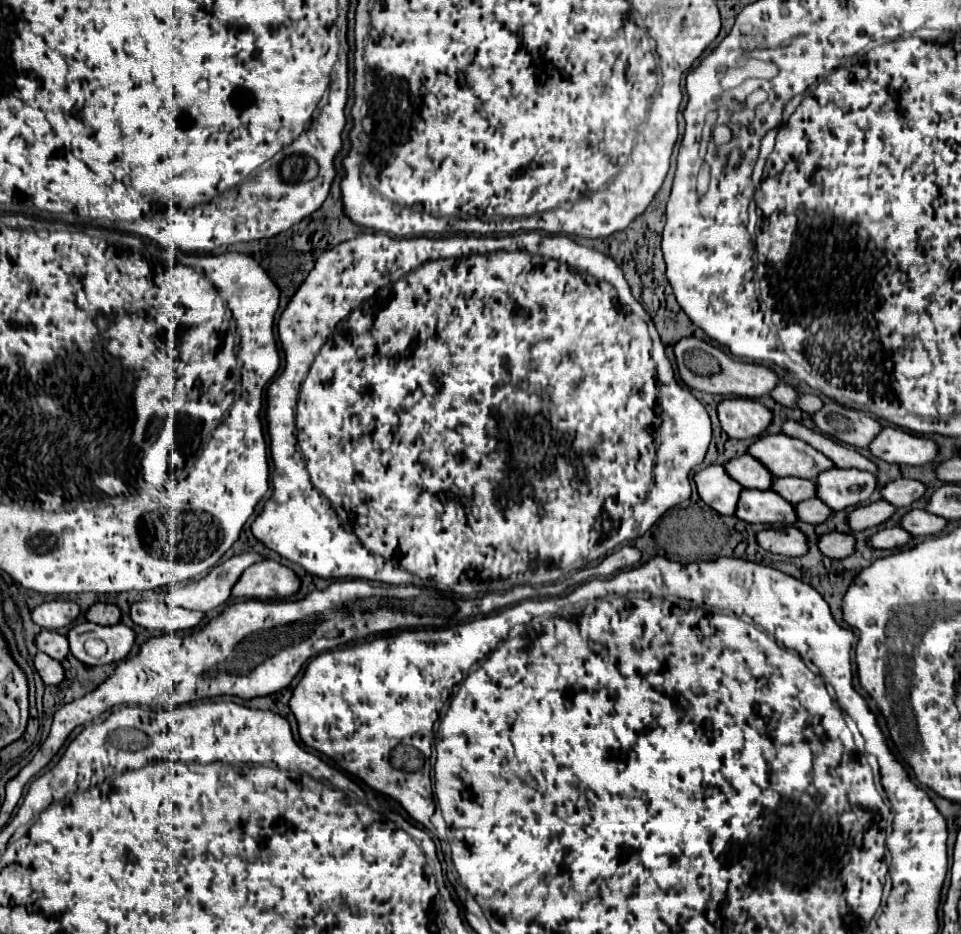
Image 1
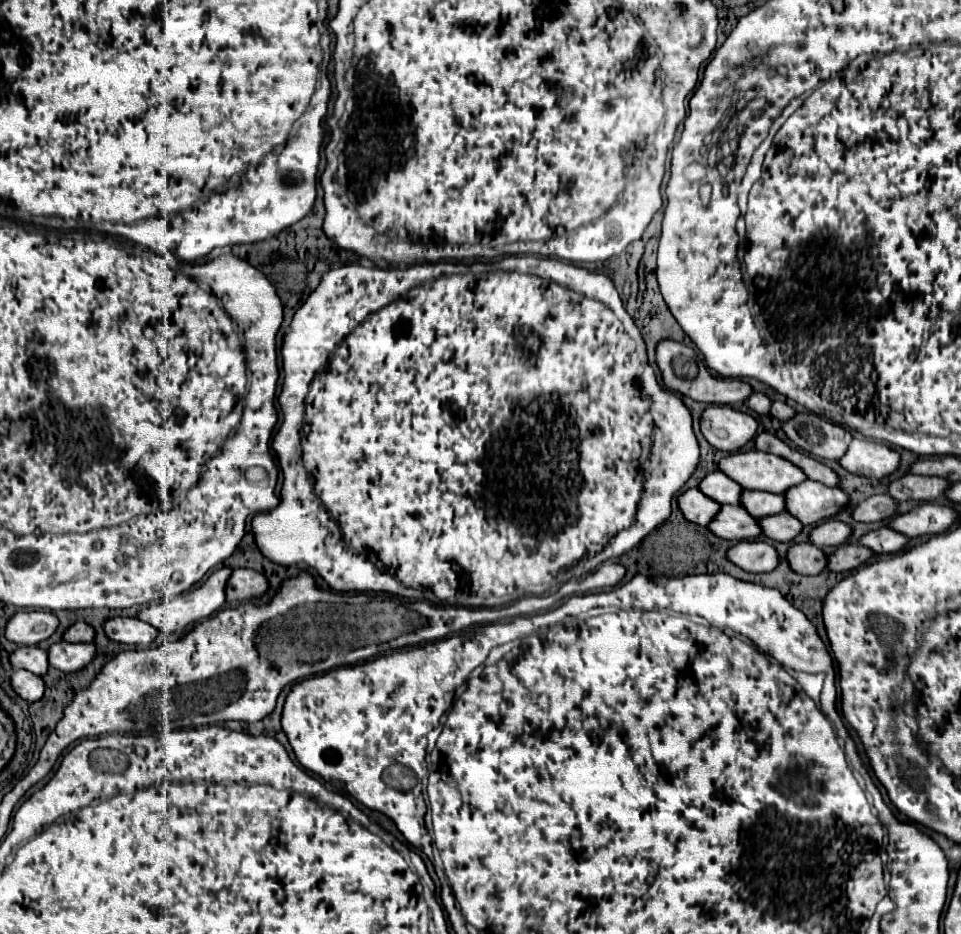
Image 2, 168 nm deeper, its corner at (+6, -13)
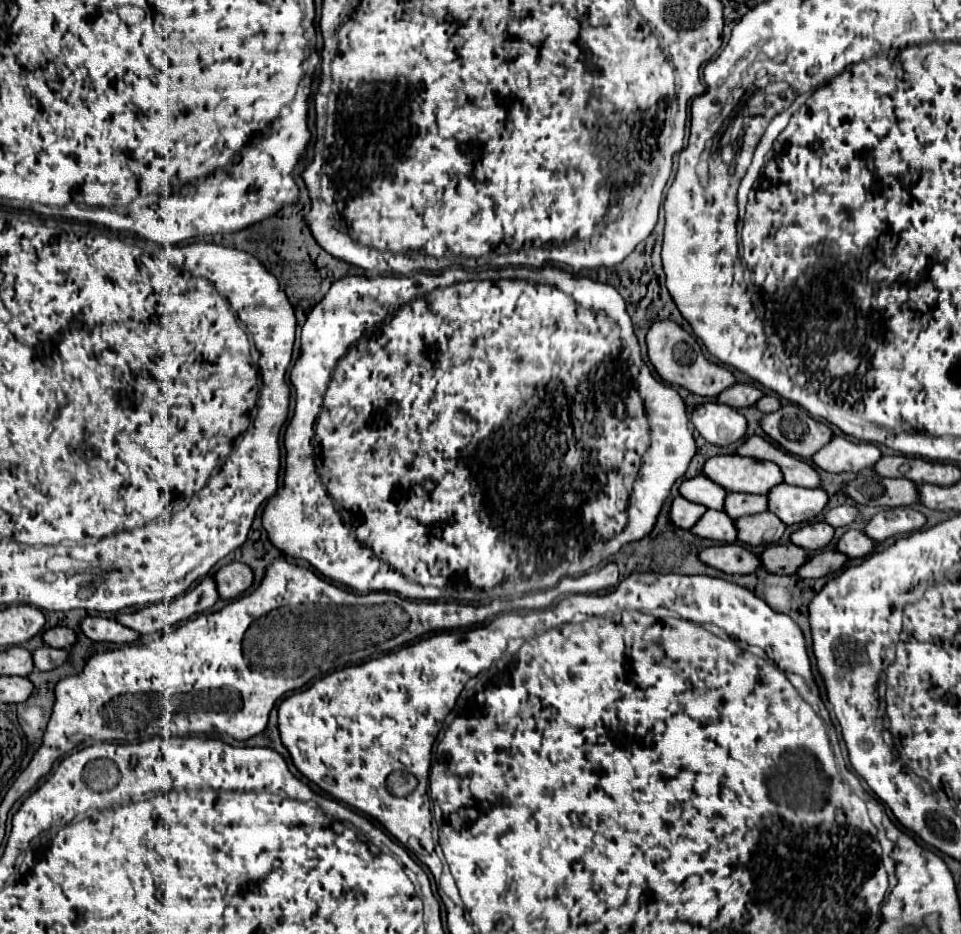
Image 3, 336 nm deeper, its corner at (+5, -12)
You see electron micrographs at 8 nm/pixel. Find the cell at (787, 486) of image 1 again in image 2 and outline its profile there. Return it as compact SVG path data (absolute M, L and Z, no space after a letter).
M744 490L740 496L740 506L746 508L752 518L762 518L762 516L772 516L784 510L784 498L782 494L770 494L770 492L754 492L754 490Z

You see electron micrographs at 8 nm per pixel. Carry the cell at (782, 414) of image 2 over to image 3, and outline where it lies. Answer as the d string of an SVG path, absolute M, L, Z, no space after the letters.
M765 395L757 403L757 409L763 411L763 413L775 413L779 407L781 407L781 401L777 397L773 397L773 395Z

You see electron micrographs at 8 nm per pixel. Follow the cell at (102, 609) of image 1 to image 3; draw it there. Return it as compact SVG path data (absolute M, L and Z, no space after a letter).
M53 627L49 631L43 633L43 641L45 645L49 647L57 647L57 649L69 649L75 641L77 641L77 635L73 629L69 627Z

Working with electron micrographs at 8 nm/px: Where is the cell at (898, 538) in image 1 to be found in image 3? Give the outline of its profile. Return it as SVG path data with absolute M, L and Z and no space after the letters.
M821 551L815 553L807 559L807 563L799 569L797 575L801 577L825 577L829 573L837 573L841 571L845 565L849 563L849 557L845 553L839 551Z

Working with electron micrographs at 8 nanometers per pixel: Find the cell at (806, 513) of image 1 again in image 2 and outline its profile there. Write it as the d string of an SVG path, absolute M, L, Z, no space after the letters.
M786 512L758 518L758 526L762 530L762 536L776 542L792 542L792 538L802 530L802 524Z

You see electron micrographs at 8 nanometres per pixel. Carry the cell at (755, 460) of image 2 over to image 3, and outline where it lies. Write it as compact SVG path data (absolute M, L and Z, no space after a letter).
M739 455L711 457L705 463L703 473L721 487L725 487L727 491L739 493L767 495L775 485L783 481L779 465Z

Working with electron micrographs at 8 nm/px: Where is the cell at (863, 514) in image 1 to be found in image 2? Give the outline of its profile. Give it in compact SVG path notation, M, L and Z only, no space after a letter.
M826 520L818 526L814 526L808 534L808 542L818 548L832 548L840 546L850 536L850 526L838 520Z

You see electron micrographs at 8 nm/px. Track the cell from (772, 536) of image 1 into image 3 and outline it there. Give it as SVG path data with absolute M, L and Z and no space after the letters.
M739 543L707 547L699 553L699 559L703 563L707 563L709 567L715 567L715 569L725 571L729 575L733 575L733 573L745 575L745 573L753 573L761 567L759 555L755 555L747 547L741 547Z

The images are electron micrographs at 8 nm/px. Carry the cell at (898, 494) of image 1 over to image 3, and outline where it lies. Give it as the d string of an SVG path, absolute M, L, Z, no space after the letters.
M841 505L841 507L831 509L825 521L833 527L845 527L845 525L851 525L857 517L859 517L859 509L855 505Z

